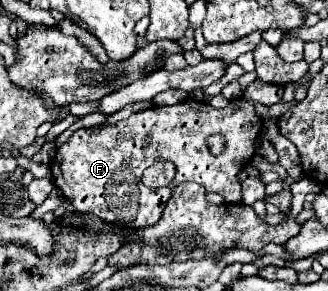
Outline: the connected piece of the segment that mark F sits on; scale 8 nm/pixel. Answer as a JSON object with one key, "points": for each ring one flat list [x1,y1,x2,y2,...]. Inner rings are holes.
{"points":[[255,80,253,84,249,84,249,88,247,88,247,92,245,92,245,96,241,96,241,98,235,98,235,100,231,100,223,110,217,110,217,108,213,108,211,104,207,104,207,102,199,102,199,100,195,100,195,98,187,98,187,100,183,100,183,102,179,102,179,104,173,104,173,106,151,106,151,108,147,108,147,110,143,110,143,112,137,112,137,114,133,114,131,118,127,118,127,120,123,120,123,122,117,122,117,124,113,124,113,126,107,126,105,130,97,130,97,132,91,132,91,128,81,128,81,130,77,130,57,152,55,152,55,158,53,158,53,162,51,162,51,174,53,174,53,182,55,182,55,186,63,192,63,198,65,200,69,200,73,206,75,206,75,212,89,212,89,214,95,214,95,216,99,216,101,220,105,220,105,222,113,222,115,226,119,226,119,228,131,228,131,230,143,230,143,228,147,228,147,226,153,226,157,220,159,220,159,214,163,212,163,206,165,206,165,202,167,202,167,198,169,198,169,194,171,194,171,188,173,186,177,186,179,182,187,182,187,180,191,180,191,182,197,182,197,184,201,184,201,186,205,186,205,190,207,192,217,192,217,194,221,194,223,198,225,198,225,202,231,202,231,204,237,204,237,202,241,202,241,182,239,182,239,178,237,178,237,174,241,172,241,168,247,164,252,158,253,154,255,154,255,150,253,150,253,138,259,134,259,130,261,130,261,118,257,116,257,112,255,112,255,104,257,102,263,102,263,104,267,104,267,106,271,106,271,104,277,104,279,100,281,100,281,94,283,94,283,86,271,86,271,84,265,84,265,82,259,82,259,80],[215,134,221,134,223,138,225,138,225,146,223,146,223,150,221,150,221,154,211,154,211,150,209,150,209,138,211,136,215,136],[159,160,169,160,169,162,173,162,175,164,175,168,177,168,177,172,175,172,175,178,171,180,171,184,173,186,163,186,163,188,155,188,155,190,151,190,151,188,147,188,147,186,143,186,141,184,141,172,145,170,145,168,149,168,153,162,159,162]]}

